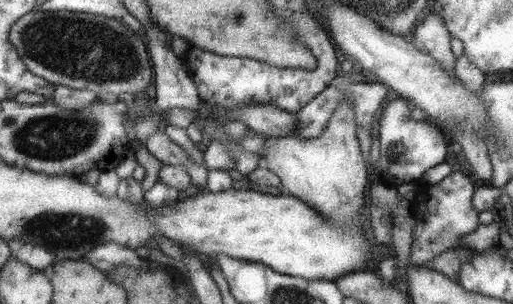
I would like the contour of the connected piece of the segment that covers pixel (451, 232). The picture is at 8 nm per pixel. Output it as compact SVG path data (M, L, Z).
M452 173L444 181L430 185L422 195L416 195L418 201L416 213L424 219L414 229L414 245L410 261L415 266L424 265L424 262L440 256L442 252L464 248L462 236L466 236L478 228L478 211L476 211L472 197L477 183L472 183L470 177L462 173Z

